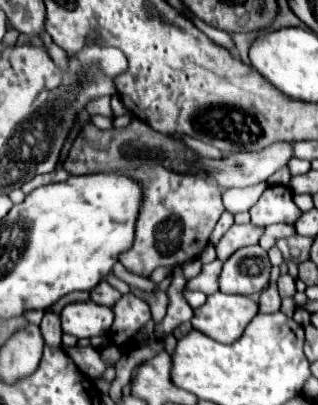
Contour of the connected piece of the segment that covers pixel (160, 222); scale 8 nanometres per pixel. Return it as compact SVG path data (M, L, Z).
M138 168L132 172L144 184L144 204L136 222L134 246L120 256L120 262L138 276L150 276L160 266L182 266L200 256L224 212L222 192L198 176L168 172L166 168Z

